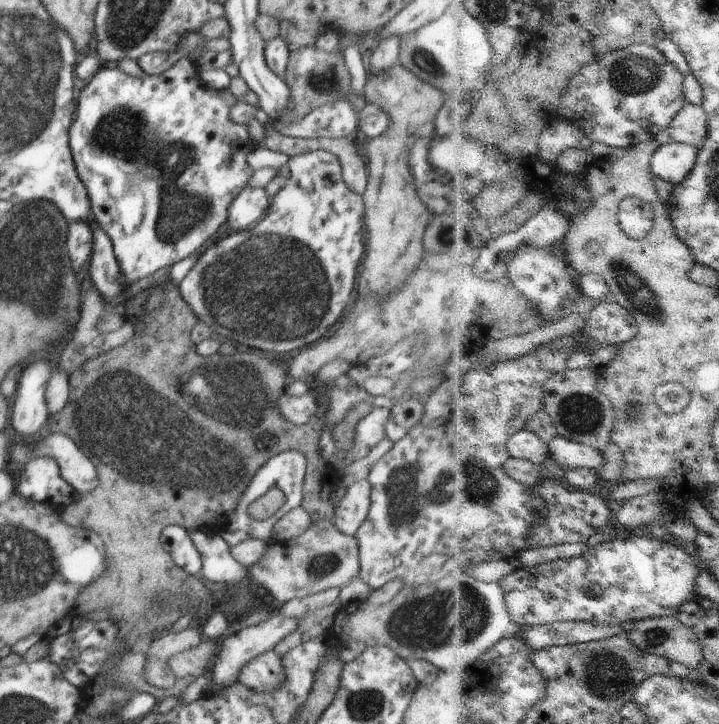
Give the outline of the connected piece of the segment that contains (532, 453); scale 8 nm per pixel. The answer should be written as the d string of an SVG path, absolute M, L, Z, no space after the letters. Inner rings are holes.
M520 431L509 442L511 456L519 459L528 459L539 465L544 465L552 457L551 446L534 431Z

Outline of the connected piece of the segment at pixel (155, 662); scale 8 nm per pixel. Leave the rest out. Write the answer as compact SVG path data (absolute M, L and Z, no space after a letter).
M186 632L180 634L166 634L149 644L147 663L145 664L145 678L148 683L162 688L169 688L175 684L175 676L168 666L167 660L182 650L182 646L190 644Z

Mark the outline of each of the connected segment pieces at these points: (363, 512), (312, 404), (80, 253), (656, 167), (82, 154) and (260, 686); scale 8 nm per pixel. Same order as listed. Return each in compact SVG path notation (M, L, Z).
M368 479L356 481L347 488L346 496L334 508L333 523L340 532L355 535L364 522L371 503L371 486Z
M311 390L299 397L289 397L285 392L284 394L277 400L277 407L283 419L295 425L305 425L316 417L318 398Z
M68 221L66 238L67 254L70 254L70 262L74 266L74 272L78 272L92 254L93 230L84 221Z
M686 143L662 145L653 158L653 172L658 177L672 181L676 186L684 184L699 162L701 148Z
M184 57L173 64L166 72L159 75L134 76L118 68L116 64L110 66L103 64L102 68L87 82L79 85L76 93L75 119L69 128L69 147L75 169L79 179L84 183L91 204L91 210L96 217L97 224L104 230L111 240L113 253L124 273L123 283L125 287L132 282L137 282L148 274L154 274L160 268L168 268L197 251L204 248L204 242L208 242L220 228L227 222L229 208L238 196L238 193L247 186L255 170L248 164L247 156L254 150L256 144L248 135L248 125L243 122L234 123L230 119L230 107L238 101L228 90L214 92L206 89L200 82L196 64Z
M274 651L263 652L239 670L237 680L256 692L272 692L283 685L282 658Z

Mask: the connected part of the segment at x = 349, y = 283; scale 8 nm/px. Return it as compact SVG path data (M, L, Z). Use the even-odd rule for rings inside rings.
M325 149L313 151L289 157L287 166L290 169L290 178L286 180L286 184L272 198L272 202L268 205L264 216L256 222L250 229L237 231L230 234L214 244L210 244L208 248L203 250L191 268L190 272L179 282L180 296L186 301L189 309L199 318L200 321L206 323L213 334L220 334L224 338L228 338L227 342L232 342L239 348L256 347L264 349L266 353L288 354L294 350L300 350L302 346L310 345L326 337L327 331L333 329L334 326L344 315L345 306L350 302L350 294L354 290L354 284L357 282L360 268L360 260L364 254L364 218L365 206L363 203L363 195L356 191L350 190L346 186L343 179L343 167L339 158L334 153L329 153Z

